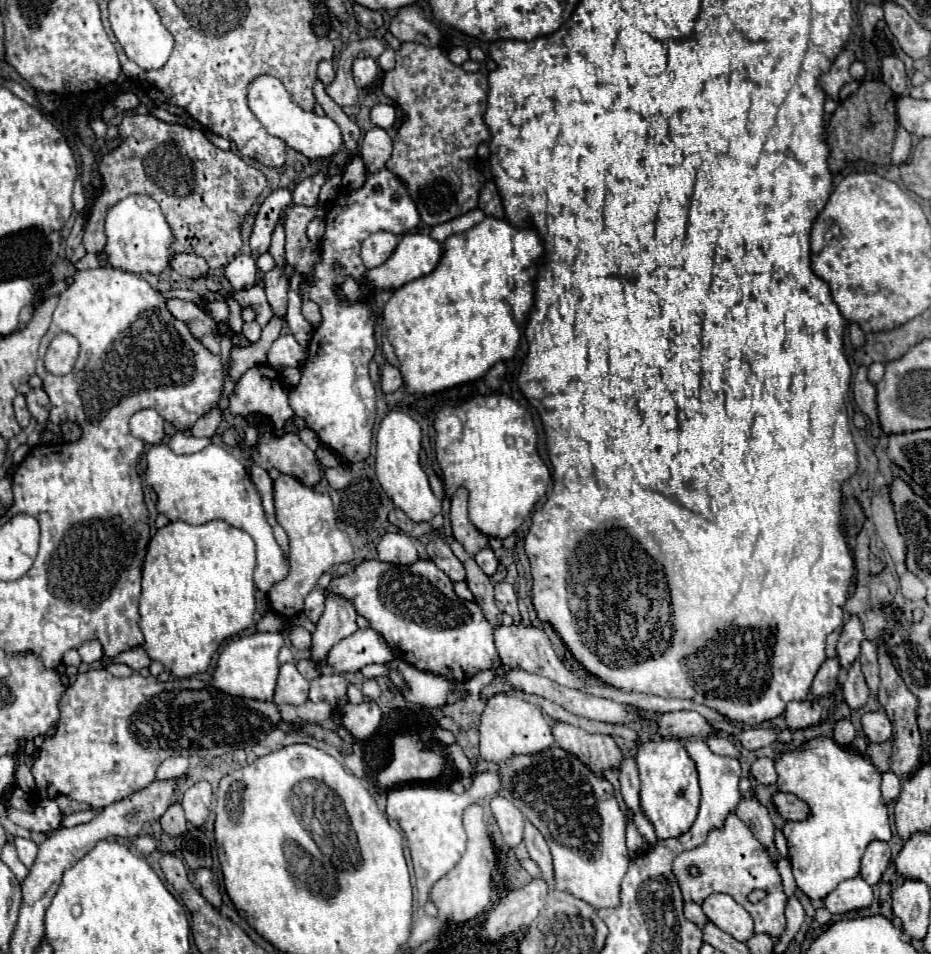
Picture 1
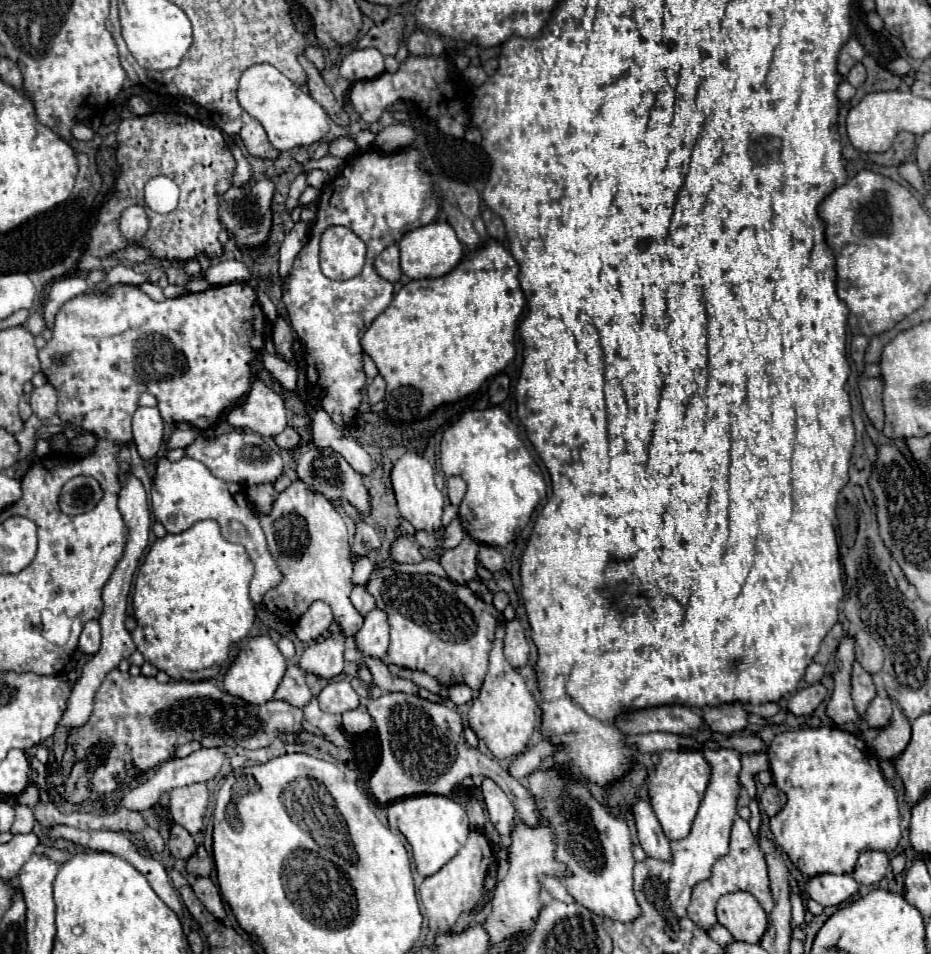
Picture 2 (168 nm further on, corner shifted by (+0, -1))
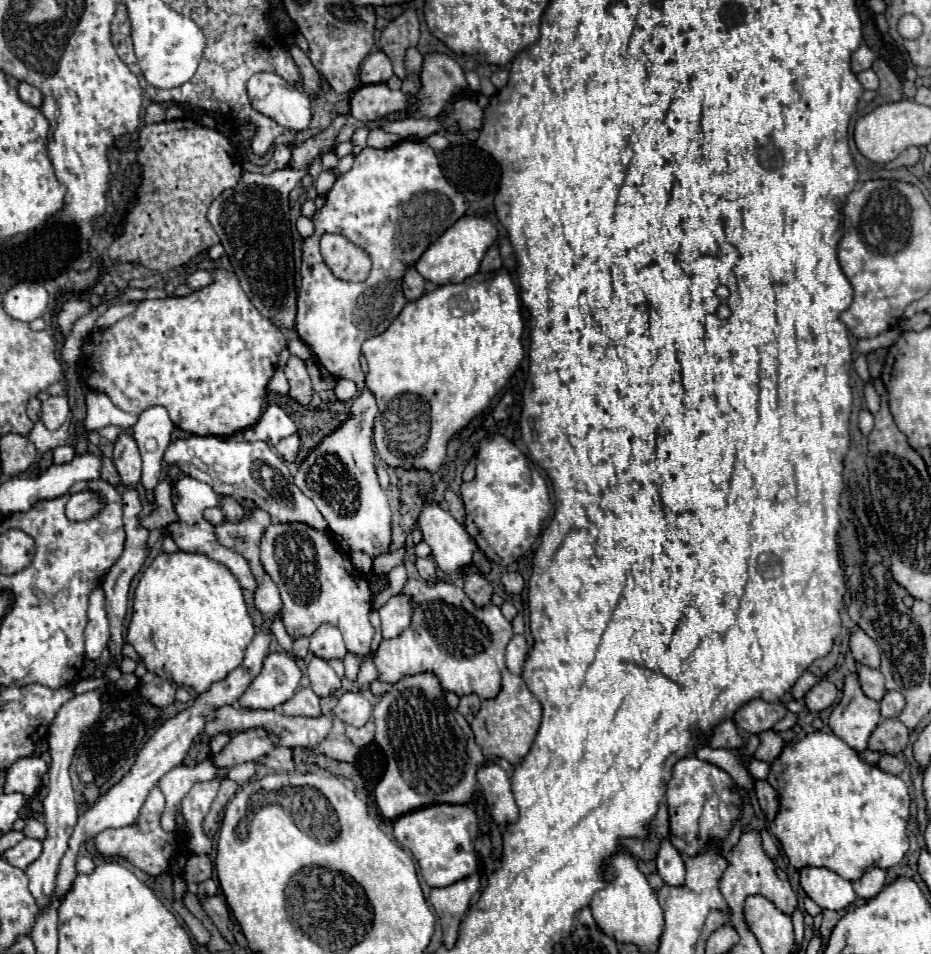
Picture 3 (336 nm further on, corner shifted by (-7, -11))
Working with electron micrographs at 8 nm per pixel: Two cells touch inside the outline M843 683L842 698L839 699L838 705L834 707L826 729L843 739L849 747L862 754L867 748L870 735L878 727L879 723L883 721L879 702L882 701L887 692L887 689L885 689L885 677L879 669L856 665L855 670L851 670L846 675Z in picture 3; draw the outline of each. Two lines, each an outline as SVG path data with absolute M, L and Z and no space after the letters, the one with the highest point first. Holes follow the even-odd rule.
M856 665L855 671L858 674L859 683L866 697L876 702L882 701L886 695L885 677L879 669L871 669L865 665Z
M855 670L846 675L843 683L842 698L834 707L826 729L862 754L867 748L870 735L883 721L880 705L866 697Z

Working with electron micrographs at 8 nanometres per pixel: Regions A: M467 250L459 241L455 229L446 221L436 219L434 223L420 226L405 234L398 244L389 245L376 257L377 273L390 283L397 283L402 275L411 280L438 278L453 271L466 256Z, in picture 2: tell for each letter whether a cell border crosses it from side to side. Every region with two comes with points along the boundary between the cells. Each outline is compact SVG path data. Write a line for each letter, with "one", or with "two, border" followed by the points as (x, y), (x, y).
A: two, border (398, 244), (399, 261), (403, 274)

